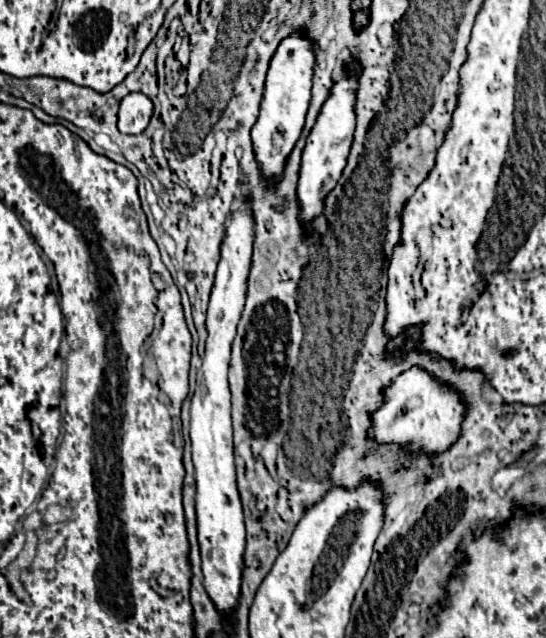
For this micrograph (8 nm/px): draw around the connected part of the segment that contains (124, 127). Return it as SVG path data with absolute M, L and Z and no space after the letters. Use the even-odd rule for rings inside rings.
M130 92L120 100L118 130L122 134L140 134L152 116L152 102L142 92Z

